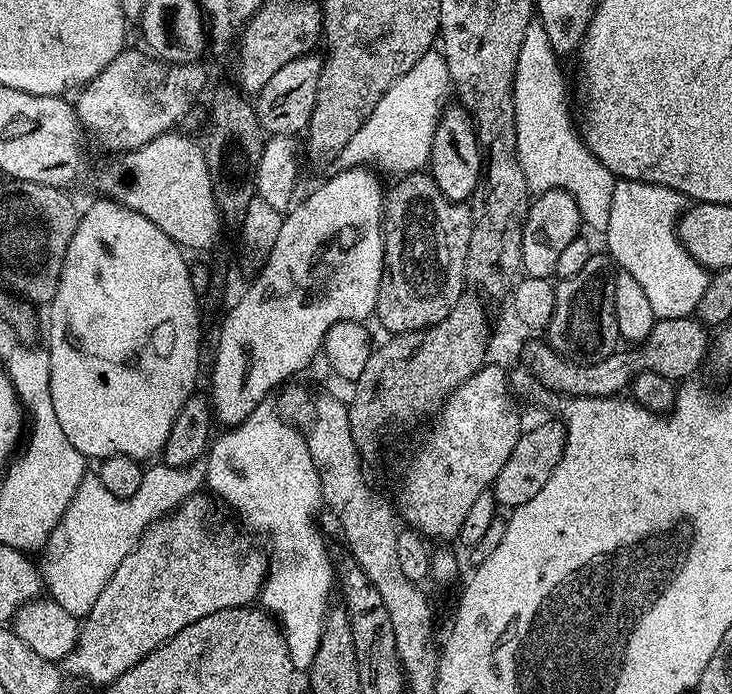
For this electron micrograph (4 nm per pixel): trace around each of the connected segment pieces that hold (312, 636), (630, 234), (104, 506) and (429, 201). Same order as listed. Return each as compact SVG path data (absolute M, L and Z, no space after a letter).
M268 402L260 403L241 424L231 425L220 437L211 441L206 452L206 488L213 497L221 496L248 528L261 532L272 547L270 567L260 589L259 603L271 615L278 618L284 641L290 650L290 658L297 670L307 670L314 662L318 642L322 638L324 620L328 617L330 601L328 595L334 590L334 576L328 573L328 556L324 553L324 536L316 529L312 515L322 508L320 479L314 466L314 458L308 449L303 433Z
M619 179L614 188L611 202L610 221L604 233L608 244L607 251L615 265L636 278L646 293L657 319L669 320L693 315L698 309L702 294L705 293L710 274L681 245L676 233L681 216L688 206L687 197L672 187L642 183L637 180Z
M85 475L70 506L67 507L66 514L59 520L58 526L51 532L50 538L47 539L41 551L42 560L39 560L38 567L49 597L78 618L88 615L107 582L114 576L114 571L118 570L118 566L122 564L120 558L120 501L122 498L118 498L116 494L112 494L106 486L103 486L97 475Z
M427 171L410 172L399 177L400 180L393 188L387 189L384 198L384 277L380 283L380 297L376 303L374 313L375 319L380 319L380 324L385 328L385 333L399 334L402 332L417 332L423 328L434 326L438 322L442 322L442 318L448 316L448 309L459 304L465 295L466 289L466 273L464 267L468 261L468 247L470 246L470 234L472 233L472 210L467 203L459 200L451 200L446 198L446 194L442 194L442 190L432 181L431 175Z

